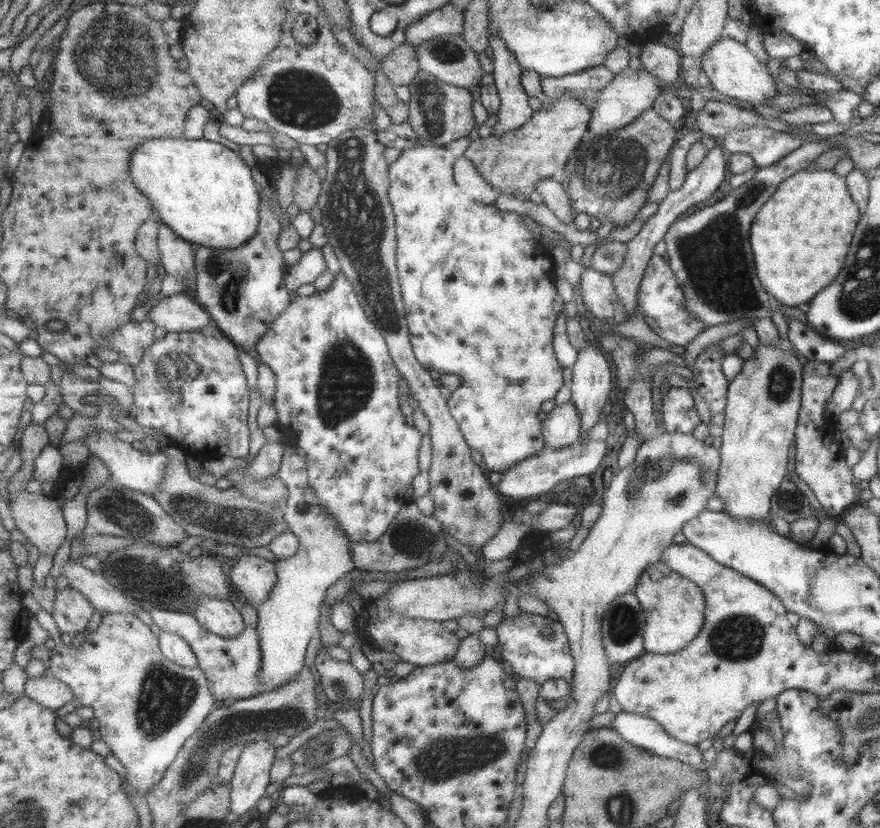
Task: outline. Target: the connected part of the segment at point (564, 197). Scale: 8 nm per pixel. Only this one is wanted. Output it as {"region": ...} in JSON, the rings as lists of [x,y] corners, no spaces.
{"region":[[[553,177],[539,182],[537,190],[543,195],[545,205],[564,223],[574,224],[576,210],[565,182],[557,182]]]}

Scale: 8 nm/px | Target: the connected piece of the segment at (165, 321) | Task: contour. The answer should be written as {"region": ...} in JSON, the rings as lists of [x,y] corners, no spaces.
{"region":[[[182,293],[157,297],[147,319],[153,319],[167,333],[199,331],[215,324],[211,313],[196,298]]]}

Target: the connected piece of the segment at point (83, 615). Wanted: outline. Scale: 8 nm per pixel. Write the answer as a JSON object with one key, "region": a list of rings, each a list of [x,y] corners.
{"region":[[[63,589],[57,595],[57,603],[51,614],[58,630],[70,636],[78,636],[91,622],[95,614],[94,604],[77,589]]]}

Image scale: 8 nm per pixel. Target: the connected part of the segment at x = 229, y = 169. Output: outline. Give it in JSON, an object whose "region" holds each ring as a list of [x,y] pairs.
{"region":[[[157,138],[143,144],[131,158],[131,177],[153,203],[156,217],[190,243],[209,248],[239,248],[247,244],[259,230],[262,196],[251,167],[225,144],[201,138]]]}

